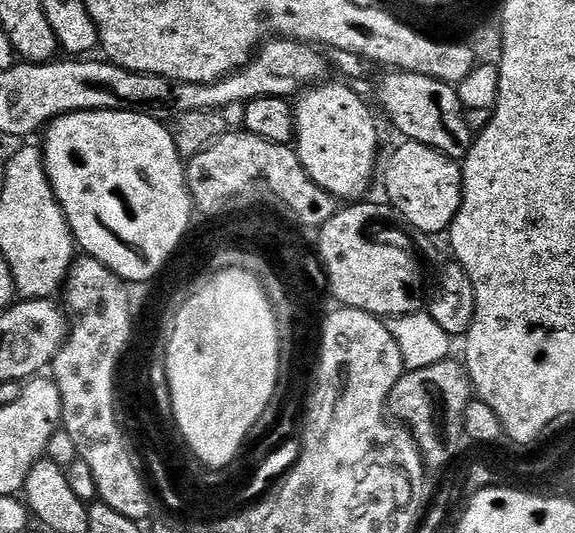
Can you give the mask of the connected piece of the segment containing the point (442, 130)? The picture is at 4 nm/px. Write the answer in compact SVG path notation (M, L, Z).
M386 71L377 88L377 100L389 120L405 135L406 141L431 146L444 156L461 162L471 150L475 133L467 126L466 109L461 104L456 87L423 74Z

